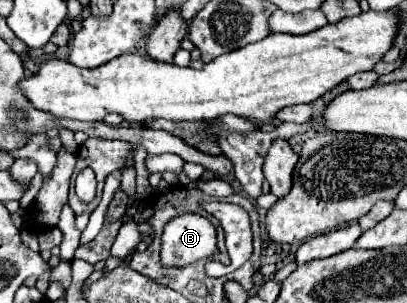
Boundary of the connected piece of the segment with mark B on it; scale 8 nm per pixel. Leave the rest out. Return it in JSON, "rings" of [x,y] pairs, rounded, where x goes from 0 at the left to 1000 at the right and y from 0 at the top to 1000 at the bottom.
{"rings":[[[440,710],[405,743],[396,868],[405,881],[450,881],[489,855],[518,855],[533,835],[528,749],[494,710]]]}

